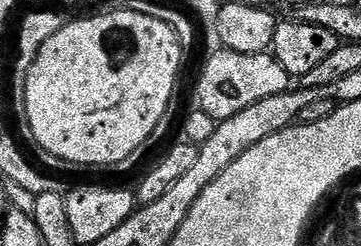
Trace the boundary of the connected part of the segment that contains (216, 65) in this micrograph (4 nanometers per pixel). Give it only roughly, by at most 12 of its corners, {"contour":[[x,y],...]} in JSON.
{"contour":[[217,48],[199,109],[222,122],[290,86],[272,53]]}

